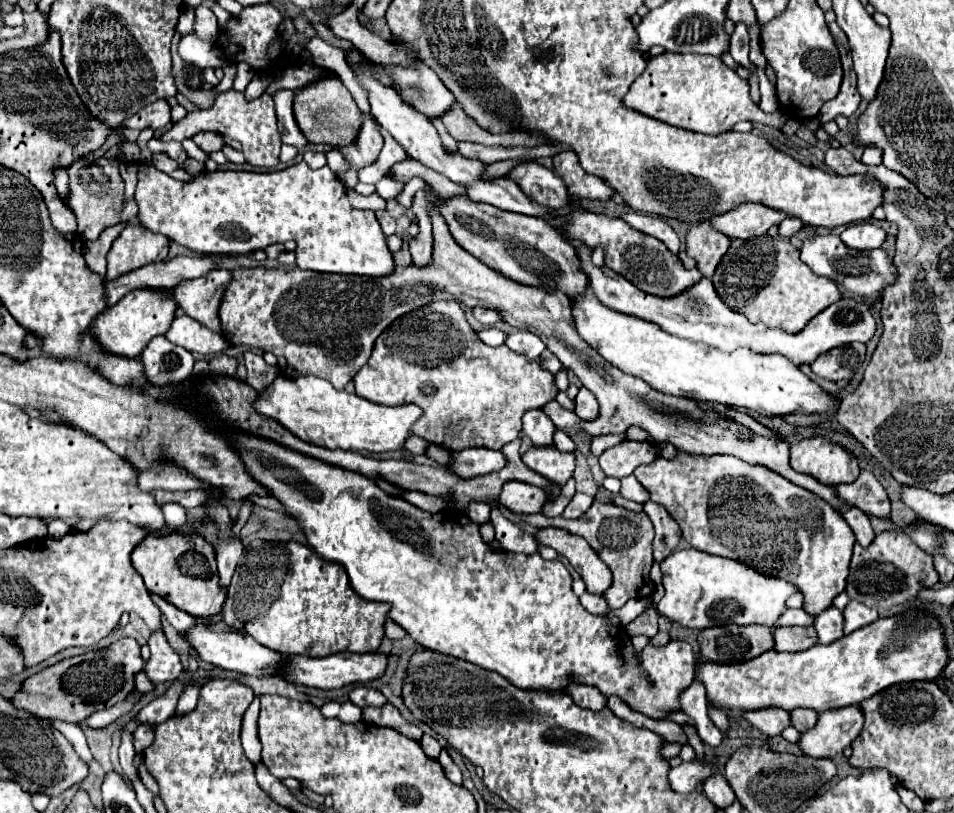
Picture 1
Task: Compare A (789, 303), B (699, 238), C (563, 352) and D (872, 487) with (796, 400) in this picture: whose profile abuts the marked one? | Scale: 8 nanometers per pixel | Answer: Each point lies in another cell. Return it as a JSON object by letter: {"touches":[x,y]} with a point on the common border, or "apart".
{"A":"apart","B":"apart","C":{"touches":[619,367]},"D":"apart"}

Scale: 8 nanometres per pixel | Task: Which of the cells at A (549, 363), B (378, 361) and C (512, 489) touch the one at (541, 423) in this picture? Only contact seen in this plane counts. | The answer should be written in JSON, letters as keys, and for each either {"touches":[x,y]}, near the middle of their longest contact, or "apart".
{"A":"apart","B":{"touches":[524,414]},"C":"apart"}

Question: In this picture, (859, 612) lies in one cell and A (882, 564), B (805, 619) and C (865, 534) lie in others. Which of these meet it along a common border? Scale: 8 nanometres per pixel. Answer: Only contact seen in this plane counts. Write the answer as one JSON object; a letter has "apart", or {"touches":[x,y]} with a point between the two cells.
{"A":{"touches":[864,604]},"B":"apart","C":"apart"}

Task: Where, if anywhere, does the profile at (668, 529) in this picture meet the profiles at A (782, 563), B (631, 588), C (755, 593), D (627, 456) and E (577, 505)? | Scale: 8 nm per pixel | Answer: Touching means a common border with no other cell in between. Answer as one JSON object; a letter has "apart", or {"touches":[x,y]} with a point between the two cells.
{"A":{"touches":[669,514]},"B":{"touches":[653,533]},"C":{"touches":[669,555]},"D":"apart","E":"apart"}

